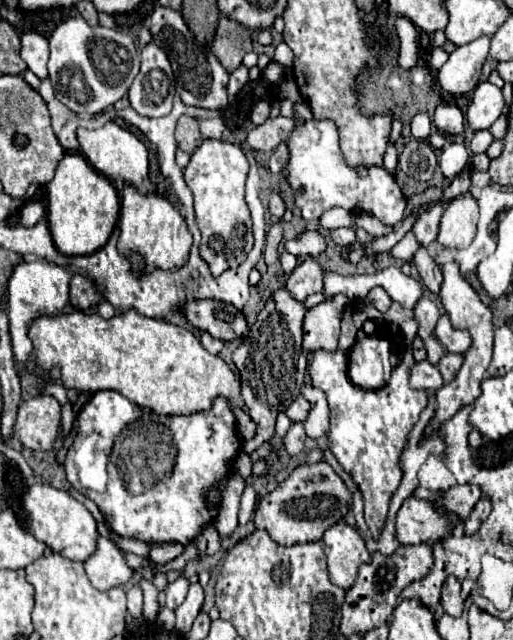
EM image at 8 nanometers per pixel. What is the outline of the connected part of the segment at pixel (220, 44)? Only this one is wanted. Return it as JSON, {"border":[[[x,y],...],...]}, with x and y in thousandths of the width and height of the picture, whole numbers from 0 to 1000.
{"border":[[[429,25],[421,59],[413,69],[413,84],[429,94],[441,113],[460,109],[472,100],[480,81],[491,78],[491,53],[480,41]]]}

